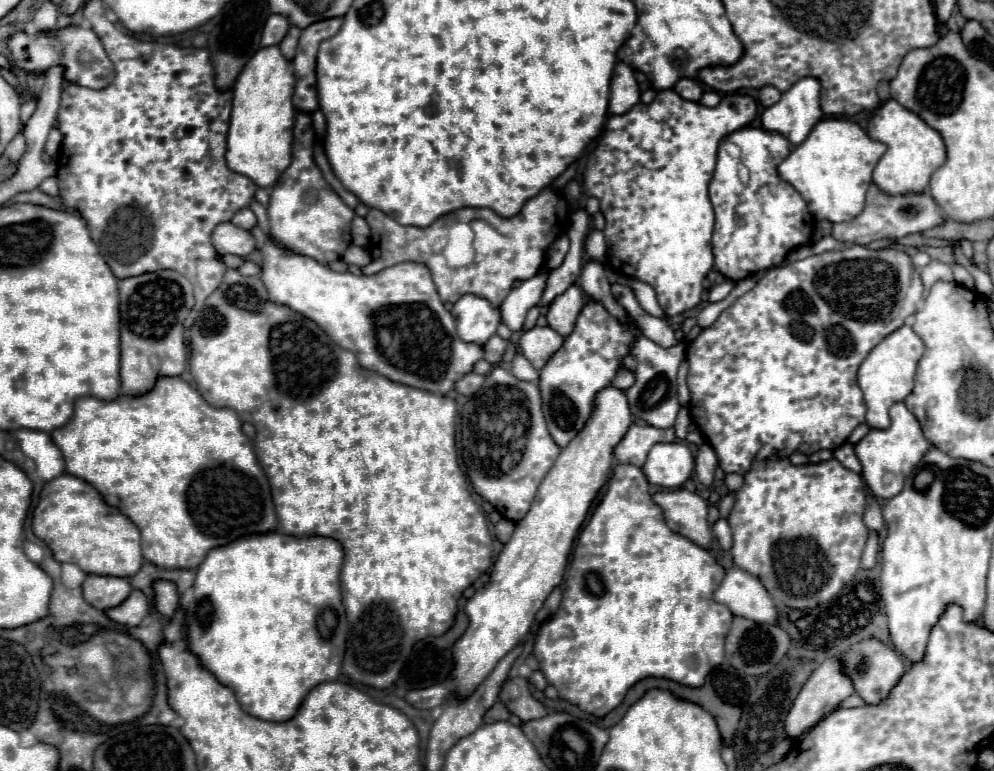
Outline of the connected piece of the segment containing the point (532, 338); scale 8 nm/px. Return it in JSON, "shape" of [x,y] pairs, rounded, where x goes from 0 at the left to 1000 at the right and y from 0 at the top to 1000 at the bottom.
{"shape":[[[537,423],[533,428],[525,431],[523,438],[523,454],[525,459],[533,467],[533,472],[543,480],[549,467],[555,462],[555,457],[559,457],[559,451],[563,451],[563,446],[567,444],[567,438],[557,431],[553,423]]]}

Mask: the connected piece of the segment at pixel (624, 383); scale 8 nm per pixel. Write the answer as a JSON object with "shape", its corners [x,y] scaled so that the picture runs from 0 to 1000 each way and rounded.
{"shape":[[[626,477],[626,480],[622,482],[622,488],[620,488],[620,498],[618,498],[618,501],[620,501],[622,506],[628,506],[628,508],[630,508],[634,501],[638,501],[638,495],[640,495],[638,482]]]}

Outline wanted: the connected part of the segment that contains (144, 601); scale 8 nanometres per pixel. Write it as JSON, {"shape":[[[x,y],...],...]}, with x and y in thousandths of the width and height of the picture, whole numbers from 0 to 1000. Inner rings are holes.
{"shape":[[[133,765],[129,778],[119,783],[117,789],[107,791],[107,799],[125,812],[139,812],[141,804],[147,799],[147,794],[149,794],[149,776],[145,773],[143,765]]]}

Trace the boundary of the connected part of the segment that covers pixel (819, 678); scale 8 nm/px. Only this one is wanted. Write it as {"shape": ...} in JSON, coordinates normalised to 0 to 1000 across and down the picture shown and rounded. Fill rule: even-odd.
{"shape":[[[841,851],[833,853],[829,861],[825,861],[815,874],[815,879],[807,890],[805,900],[801,903],[793,929],[789,934],[789,955],[791,955],[791,960],[801,962],[809,949],[813,949],[817,942],[821,942],[829,929],[839,923],[847,913],[847,908],[851,908],[855,900],[859,900],[859,892],[857,892],[857,885],[853,882],[853,877],[849,877],[845,872],[845,856]]]}

